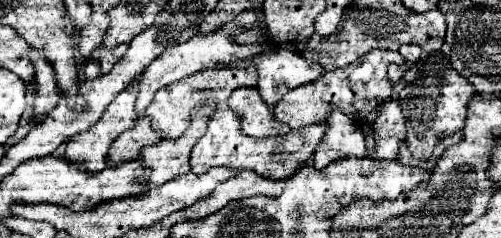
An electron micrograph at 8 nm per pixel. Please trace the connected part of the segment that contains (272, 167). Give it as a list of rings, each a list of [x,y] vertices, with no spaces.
[[[231,110],[216,111],[209,119],[207,131],[194,145],[192,149],[192,157],[190,157],[190,165],[192,165],[192,173],[206,173],[208,169],[216,167],[216,165],[226,165],[226,167],[234,167],[234,169],[254,169],[260,175],[266,175],[270,179],[282,179],[282,177],[290,177],[300,163],[304,163],[308,159],[308,155],[314,153],[314,149],[318,147],[318,143],[324,137],[324,131],[328,129],[326,123],[312,123],[306,125],[302,129],[290,131],[284,137],[276,137],[276,147],[264,147],[264,139],[254,139],[242,133],[239,117]]]

